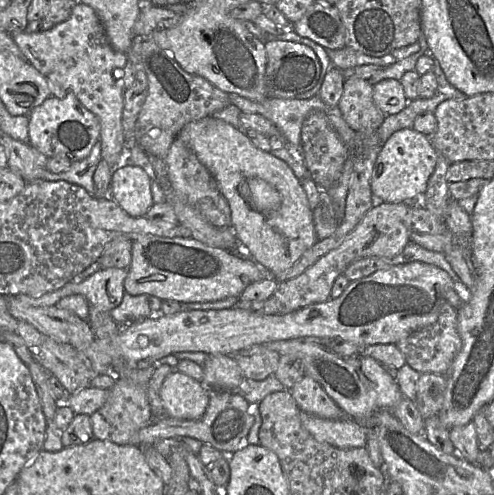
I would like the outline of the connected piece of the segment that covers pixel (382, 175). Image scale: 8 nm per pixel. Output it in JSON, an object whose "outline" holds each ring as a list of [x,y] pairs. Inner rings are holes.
{"outline":[[[404,128],[393,133],[382,145],[375,162],[371,177],[371,189],[374,198],[385,203],[414,203],[418,197],[425,195],[428,181],[433,174],[438,153],[431,142],[431,139],[411,128]]]}

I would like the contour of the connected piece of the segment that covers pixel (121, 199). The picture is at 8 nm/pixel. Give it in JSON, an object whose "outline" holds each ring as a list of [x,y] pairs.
{"outline":[[[121,163],[113,169],[109,196],[131,217],[144,217],[154,204],[149,169]]]}

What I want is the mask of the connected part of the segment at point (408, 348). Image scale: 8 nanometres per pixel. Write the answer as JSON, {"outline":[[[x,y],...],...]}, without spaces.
{"outline":[[[446,301],[441,307],[438,320],[434,324],[413,332],[396,345],[403,353],[406,363],[420,374],[428,372],[446,374],[462,347],[458,331],[457,309]]]}

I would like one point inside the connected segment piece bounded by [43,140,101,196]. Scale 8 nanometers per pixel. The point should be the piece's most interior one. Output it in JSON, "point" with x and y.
{"point":[80,173]}

